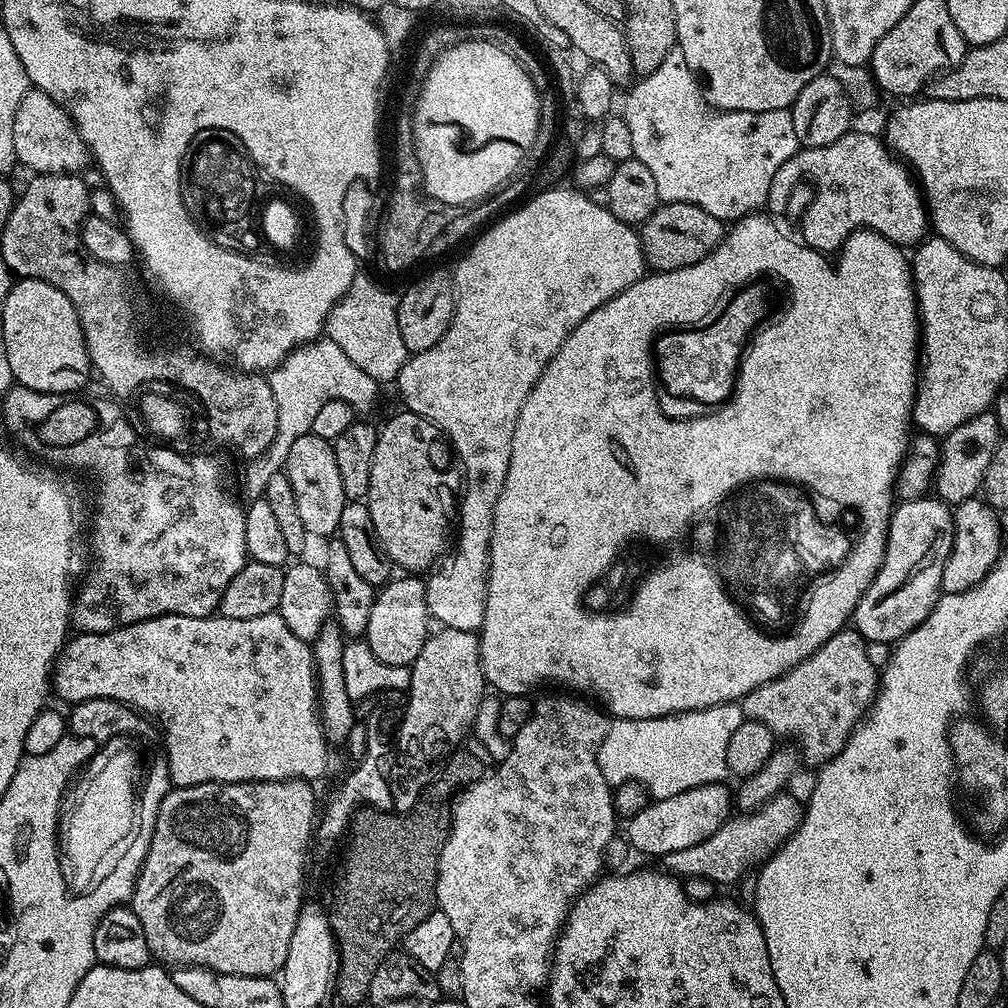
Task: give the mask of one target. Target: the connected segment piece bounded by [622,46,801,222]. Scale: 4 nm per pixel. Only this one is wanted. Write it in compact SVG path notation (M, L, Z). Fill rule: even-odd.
M677 46L670 50L670 54L666 54L666 58L662 58L662 63L658 66L658 70L654 70L648 76L640 76L627 89L627 92L629 92L628 97L624 100L622 115L626 126L630 126L630 135L632 135L634 141L634 157L642 162L642 166L646 166L646 170L650 170L650 174L654 177L654 182L658 185L658 194L663 203L692 203L694 206L706 210L707 213L712 214L718 220L735 222L741 220L744 216L753 215L757 210L763 209L767 205L768 195L770 194L770 182L774 182L774 174L778 174L778 166L782 166L782 162L786 162L795 152L800 151L800 143L794 134L794 118L791 111L787 108L782 110L766 110L765 112L719 111L704 99L703 91L688 92L688 75L691 73L692 71L682 54L682 50Z

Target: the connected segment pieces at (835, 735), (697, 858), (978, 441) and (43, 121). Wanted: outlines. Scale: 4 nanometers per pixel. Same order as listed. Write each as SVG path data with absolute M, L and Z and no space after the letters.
M855 627L841 628L802 663L750 690L742 701L745 717L770 726L778 738L785 736L785 741L794 742L801 757L813 766L833 760L876 699L878 668L872 665L867 650Z
M788 795L772 796L761 808L751 809L747 814L733 815L721 828L714 830L706 842L698 842L698 846L674 850L663 856L663 867L677 878L701 876L713 880L718 886L735 885L741 877L752 872L752 867L755 869L769 860L791 838L794 830L798 830L804 808L801 801L799 804L794 797Z
M989 410L962 422L949 436L943 437L940 444L940 461L936 467L934 492L939 499L949 506L971 500L981 491L984 483L984 471L994 458L994 450L1002 435L1000 423L996 420L995 411Z
M30 90L22 98L18 106L18 114L14 114L14 156L33 173L59 172L61 174L76 174L80 168L89 167L88 148L82 142L74 122L68 117L68 111L54 98L46 94Z

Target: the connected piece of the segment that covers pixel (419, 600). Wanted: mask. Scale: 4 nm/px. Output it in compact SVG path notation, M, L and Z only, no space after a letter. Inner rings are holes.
M404 574L401 577L388 581L377 591L364 641L380 662L409 667L430 635L430 617L426 606L426 582L414 574Z

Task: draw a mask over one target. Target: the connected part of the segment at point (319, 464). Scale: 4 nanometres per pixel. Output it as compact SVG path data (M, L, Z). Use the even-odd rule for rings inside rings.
M311 434L298 438L298 442L290 446L290 454L282 471L294 490L298 518L302 518L302 526L306 526L309 537L335 537L346 501L342 490L342 477L338 474L338 462L334 459L332 441Z

